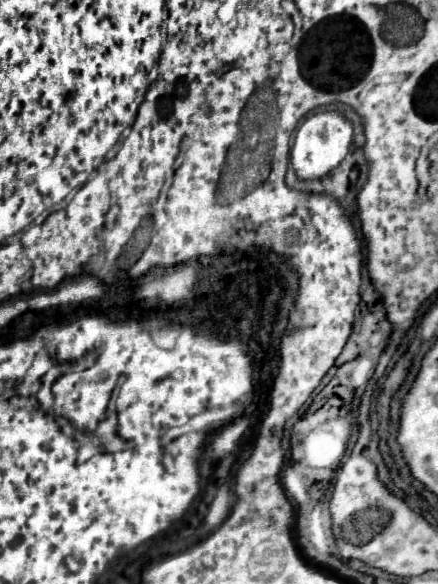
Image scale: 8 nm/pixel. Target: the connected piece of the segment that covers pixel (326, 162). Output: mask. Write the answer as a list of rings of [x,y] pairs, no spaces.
[[[318,112],[318,114],[308,116],[300,124],[300,128],[298,128],[296,136],[294,136],[292,152],[290,152],[290,162],[292,162],[294,170],[296,170],[296,174],[302,180],[312,180],[312,178],[320,178],[320,176],[328,174],[348,154],[352,134],[354,134],[352,122],[346,116],[342,116],[340,112]]]

